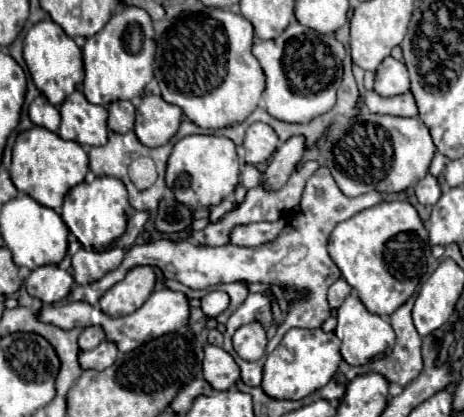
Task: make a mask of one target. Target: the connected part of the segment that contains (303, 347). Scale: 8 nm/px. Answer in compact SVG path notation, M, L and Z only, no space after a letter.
M321 328L289 330L285 334L285 338L281 340L281 344L265 360L261 388L271 398L299 400L303 396L309 396L311 392L323 388L337 372L337 366L341 362L339 346L341 346L341 342L335 336L335 332L323 332Z

